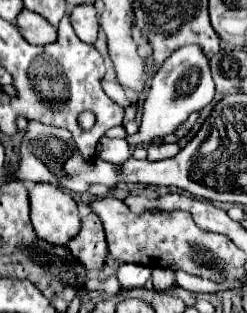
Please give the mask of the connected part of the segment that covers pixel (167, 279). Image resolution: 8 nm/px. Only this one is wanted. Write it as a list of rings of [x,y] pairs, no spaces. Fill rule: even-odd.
[[[154,269],[152,281],[154,281],[156,291],[166,291],[174,285],[174,271],[172,269]]]

